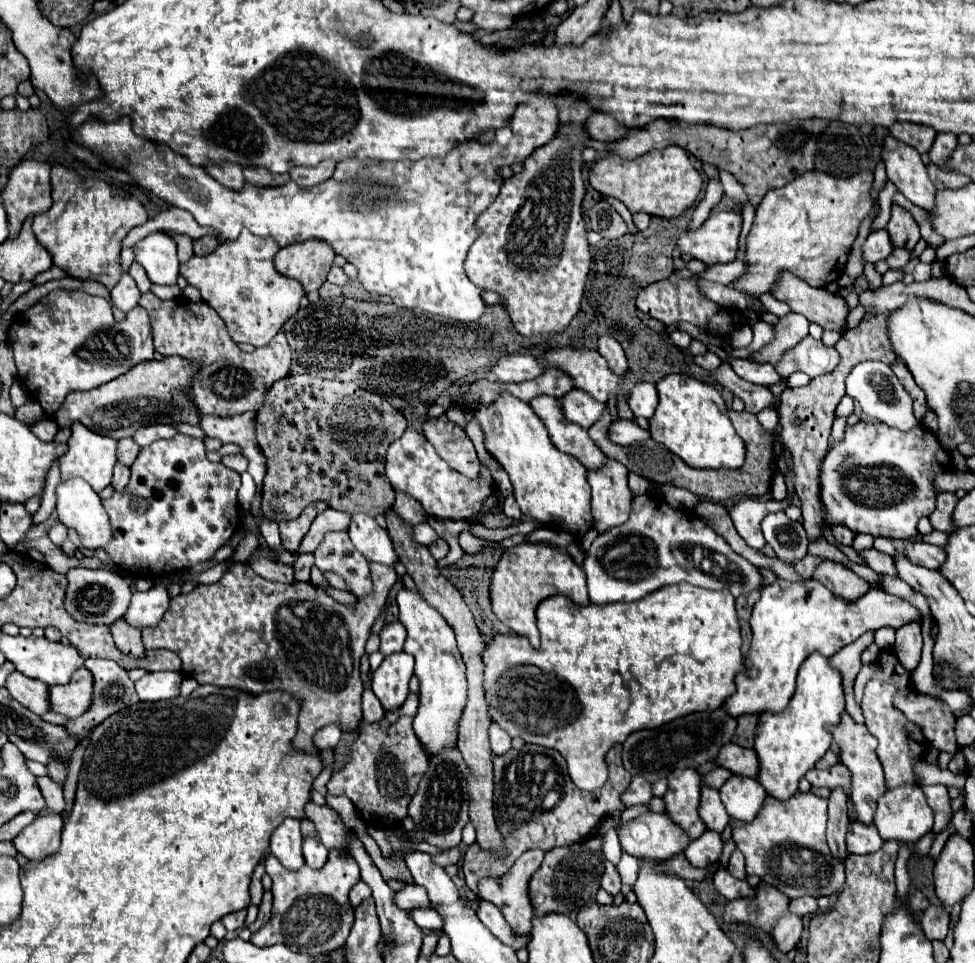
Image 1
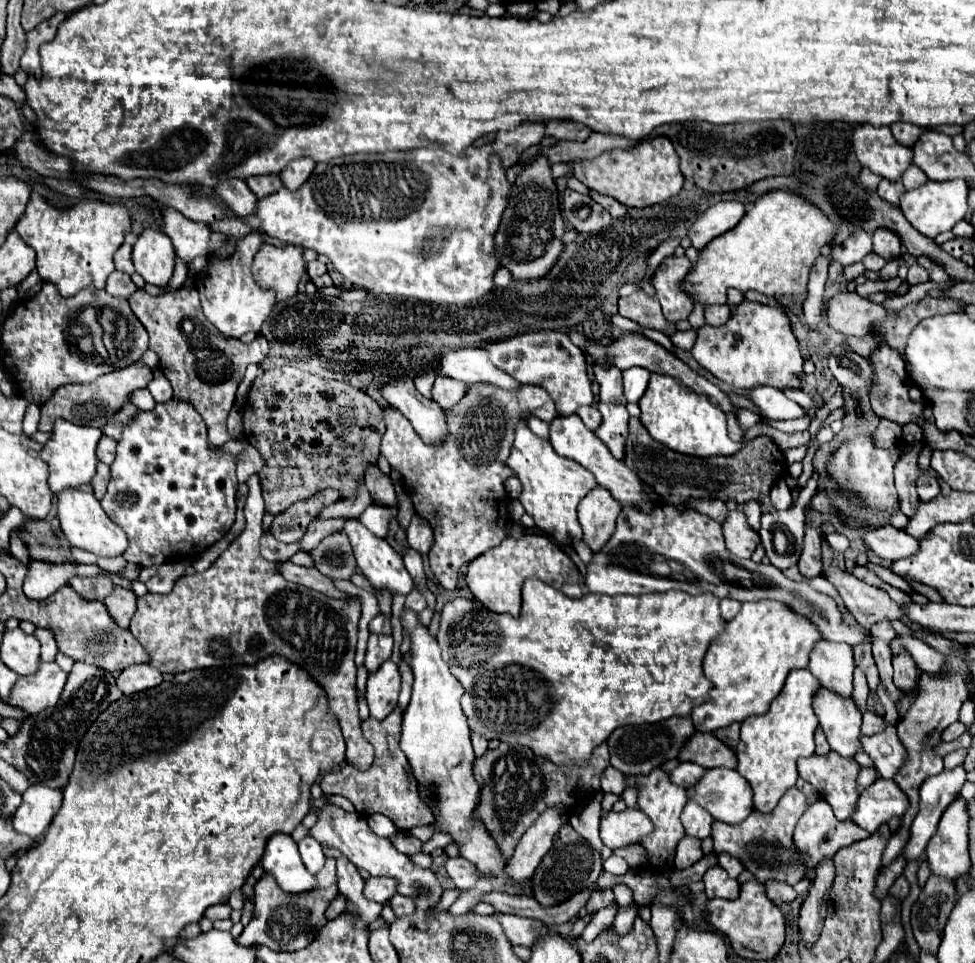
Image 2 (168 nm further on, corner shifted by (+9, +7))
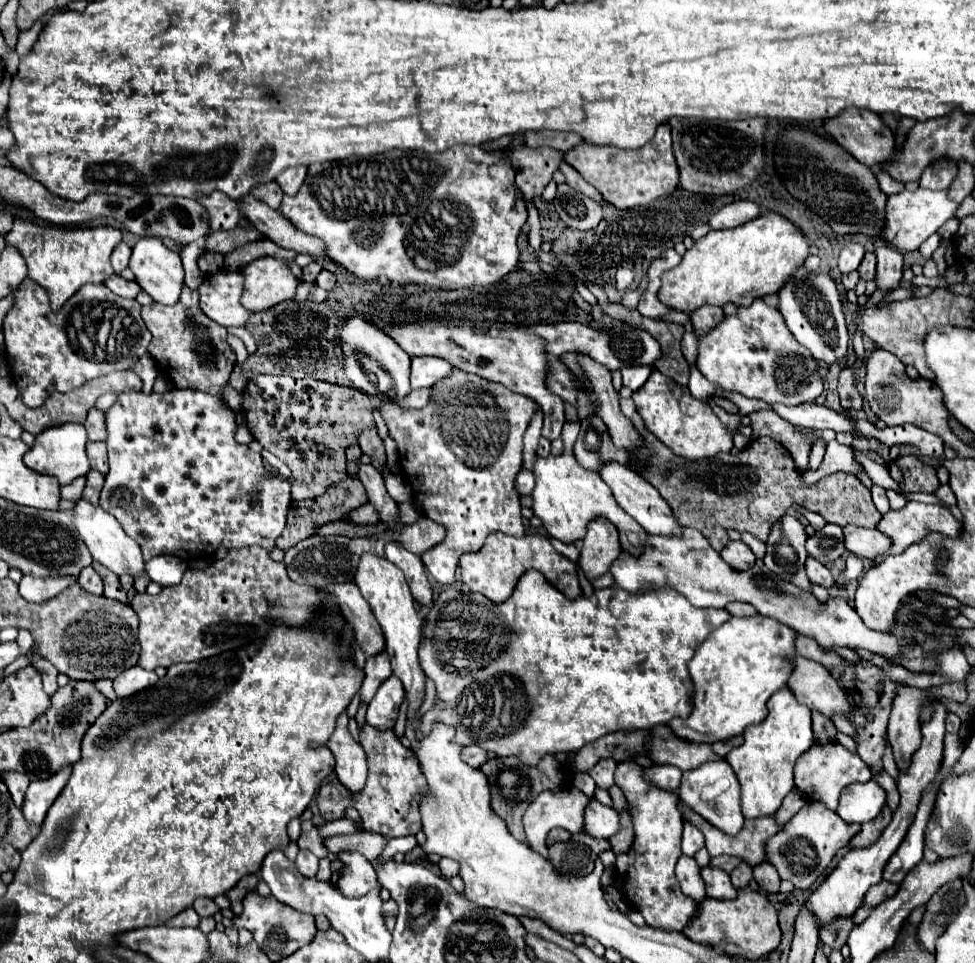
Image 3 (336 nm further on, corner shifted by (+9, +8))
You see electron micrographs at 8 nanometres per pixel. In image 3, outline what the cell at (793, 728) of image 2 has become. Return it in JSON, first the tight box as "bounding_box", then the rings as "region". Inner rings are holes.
{"bounding_box":[725,687,813,819],"region":[[[789,687],[779,689],[767,703],[769,715],[759,725],[749,725],[743,733],[745,741],[727,753],[725,761],[733,767],[741,783],[741,807],[745,819],[775,815],[785,795],[795,787],[793,765],[801,753],[813,745],[811,711],[801,705]]]}

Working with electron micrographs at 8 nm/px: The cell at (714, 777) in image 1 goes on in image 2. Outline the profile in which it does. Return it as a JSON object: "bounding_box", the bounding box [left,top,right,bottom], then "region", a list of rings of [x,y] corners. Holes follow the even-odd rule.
{"bounding_box":[671,762,705,788],"region":[[[681,762],[671,774],[671,782],[681,786],[681,788],[691,788],[701,776],[705,774],[705,768],[697,766],[697,764],[691,764],[691,762]]]}

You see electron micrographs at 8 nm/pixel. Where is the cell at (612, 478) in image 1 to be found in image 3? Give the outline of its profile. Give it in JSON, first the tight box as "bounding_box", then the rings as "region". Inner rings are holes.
{"bounding_box":[579,519,619,579],"region":[[[593,519],[587,525],[587,535],[583,539],[583,551],[579,565],[589,579],[595,579],[609,571],[611,561],[619,555],[619,531],[611,521]]]}

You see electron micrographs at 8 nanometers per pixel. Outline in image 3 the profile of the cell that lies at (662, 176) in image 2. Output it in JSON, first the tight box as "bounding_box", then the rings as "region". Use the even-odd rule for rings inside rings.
{"bounding_box":[565,125,679,209],"region":[[[659,125],[655,137],[641,149],[619,149],[613,145],[591,145],[583,141],[575,149],[565,153],[565,163],[579,171],[579,175],[601,191],[603,199],[619,209],[631,209],[637,205],[647,205],[661,195],[669,195],[677,189],[679,173],[671,151],[671,129],[669,125]]]}

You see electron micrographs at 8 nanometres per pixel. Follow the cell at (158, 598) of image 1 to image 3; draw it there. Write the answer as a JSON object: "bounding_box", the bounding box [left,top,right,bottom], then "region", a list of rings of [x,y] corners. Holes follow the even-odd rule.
{"bounding_box":[145,555,187,587],"region":[[[161,555],[161,557],[153,557],[151,561],[147,561],[145,569],[151,581],[159,583],[161,587],[171,587],[171,585],[181,583],[183,573],[187,571],[187,563],[173,555]]]}

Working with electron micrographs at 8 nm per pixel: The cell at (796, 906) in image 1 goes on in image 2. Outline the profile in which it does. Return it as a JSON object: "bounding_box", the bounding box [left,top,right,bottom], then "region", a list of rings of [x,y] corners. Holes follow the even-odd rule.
{"bounding_box":[765,882,797,904],"region":[[[765,882],[765,888],[767,888],[767,898],[773,900],[775,904],[791,902],[797,898],[797,892],[789,884],[783,884],[783,882]]]}

